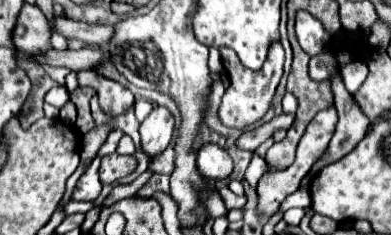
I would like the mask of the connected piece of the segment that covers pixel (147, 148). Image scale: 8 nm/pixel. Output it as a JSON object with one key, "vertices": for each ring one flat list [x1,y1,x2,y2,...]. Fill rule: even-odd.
{"vertices":[[153,108,153,112,141,122,141,150,155,158,159,156,173,138,173,126,175,118,165,108]]}

